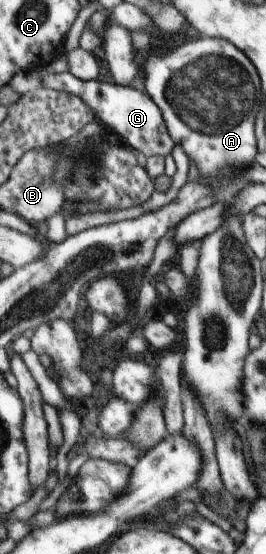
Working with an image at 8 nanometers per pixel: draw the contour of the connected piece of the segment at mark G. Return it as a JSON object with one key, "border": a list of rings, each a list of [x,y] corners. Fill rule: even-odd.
{"border":[[[69,71],[62,74],[44,74],[42,85],[48,86],[48,89],[56,88],[56,91],[75,95],[91,109],[98,122],[104,124],[110,132],[116,132],[124,145],[140,152],[144,159],[152,156],[165,158],[172,153],[175,142],[167,132],[162,110],[151,100],[151,97],[147,96],[146,92],[138,92],[130,86],[108,84],[99,79],[82,81]]]}

